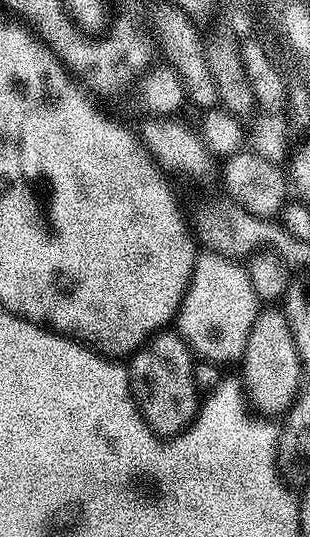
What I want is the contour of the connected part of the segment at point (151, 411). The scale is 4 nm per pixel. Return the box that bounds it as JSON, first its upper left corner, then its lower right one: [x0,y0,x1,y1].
[128,331,199,437]

